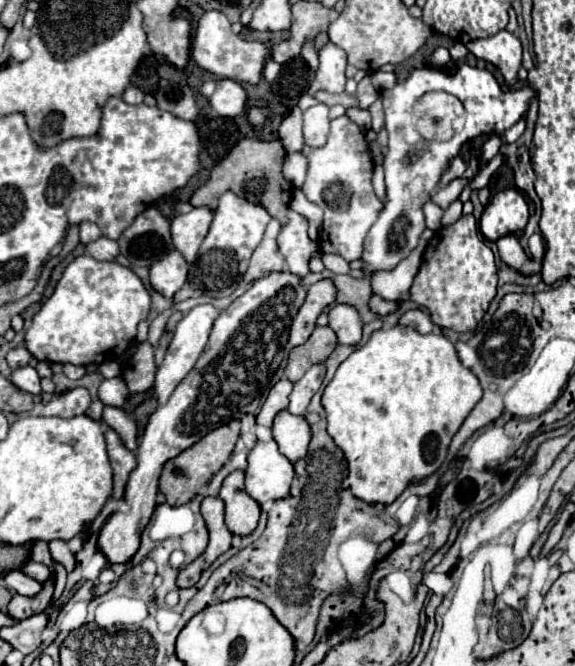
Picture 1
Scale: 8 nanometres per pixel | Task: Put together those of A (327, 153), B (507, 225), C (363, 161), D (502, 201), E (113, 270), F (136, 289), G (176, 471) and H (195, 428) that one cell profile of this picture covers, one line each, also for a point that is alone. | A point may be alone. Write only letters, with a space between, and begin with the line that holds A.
A C
B D
E F
G
H

